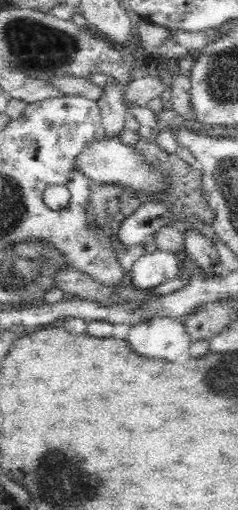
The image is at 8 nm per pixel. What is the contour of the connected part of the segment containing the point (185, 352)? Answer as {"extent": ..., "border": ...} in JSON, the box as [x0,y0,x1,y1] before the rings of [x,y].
{"extent":[126,318,192,361],"border":[[[156,318],[140,325],[131,326],[126,335],[136,353],[164,361],[188,361],[192,338],[184,318]]]}

